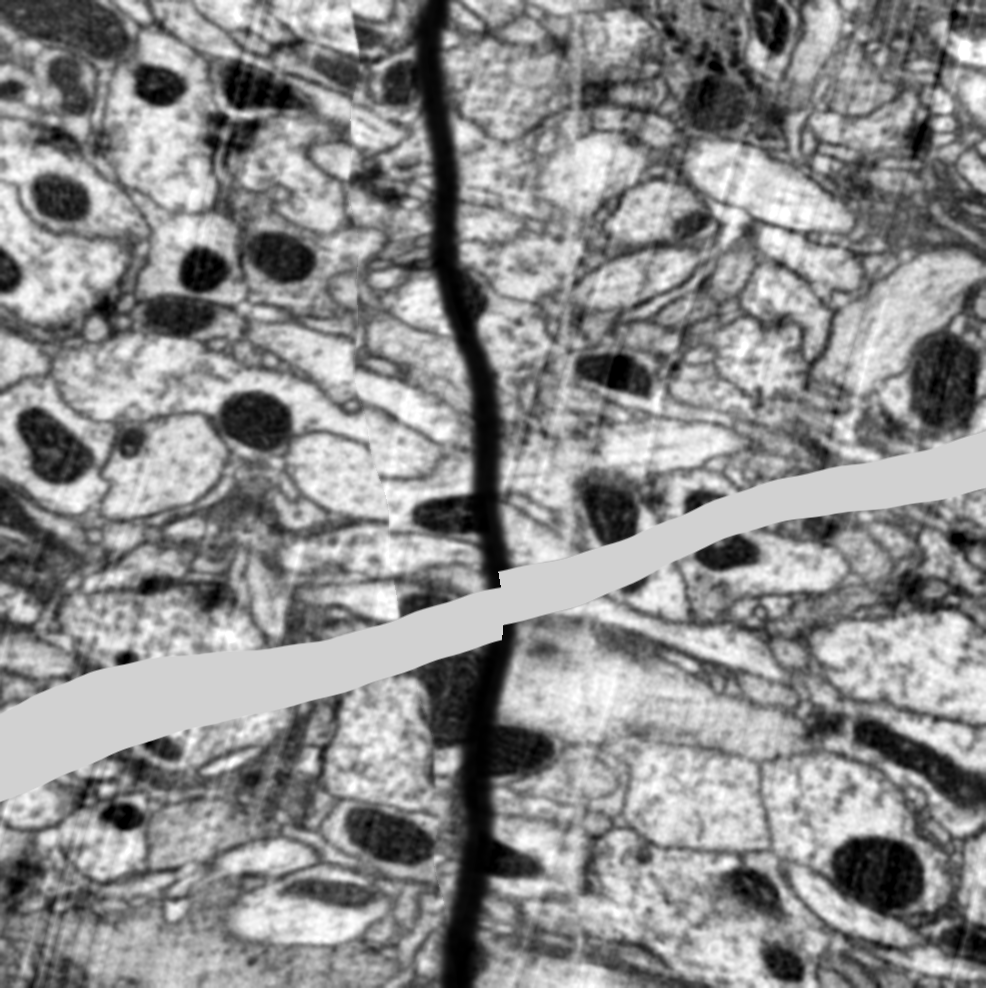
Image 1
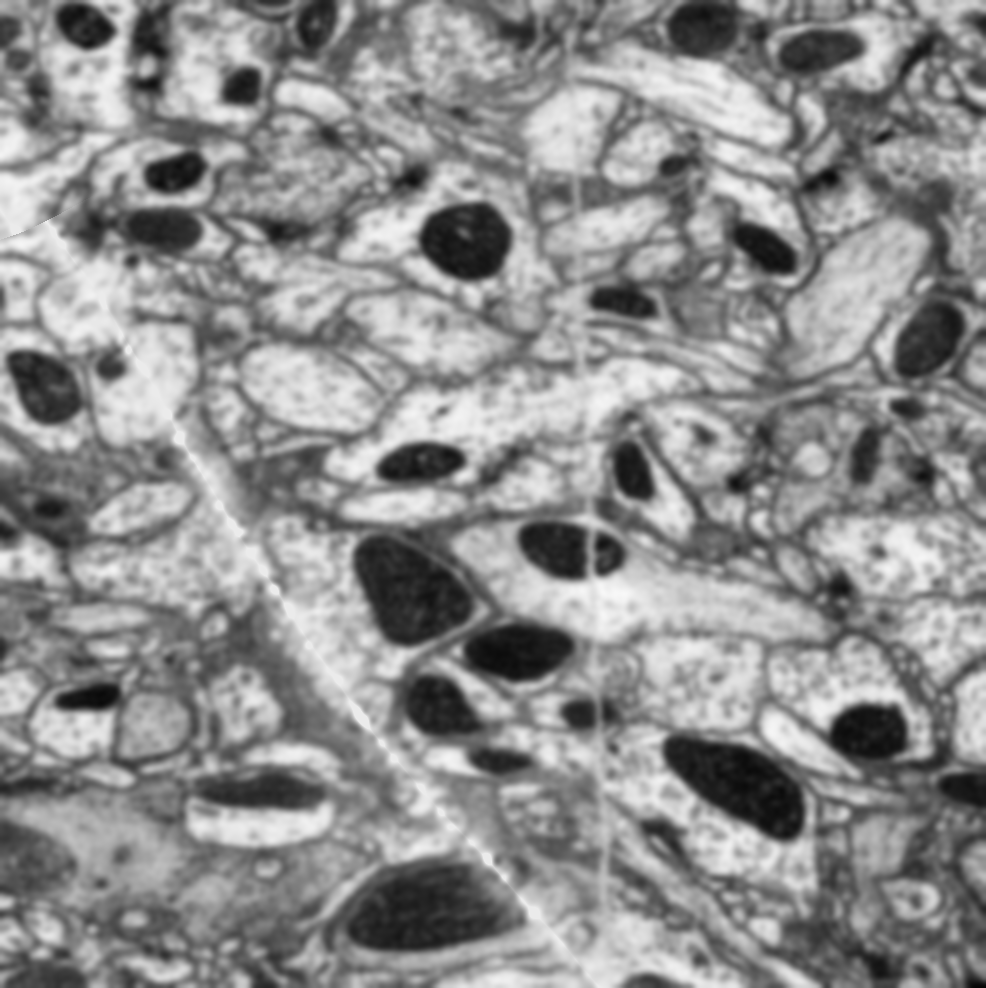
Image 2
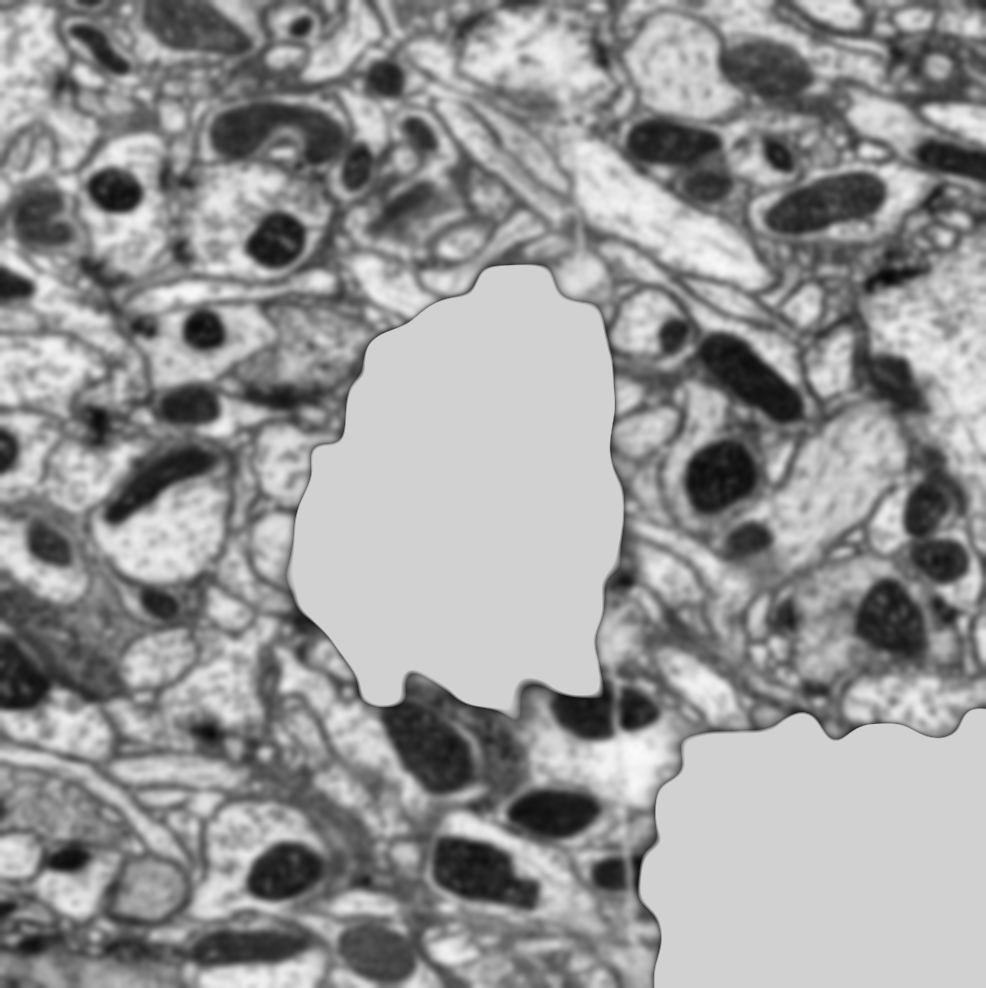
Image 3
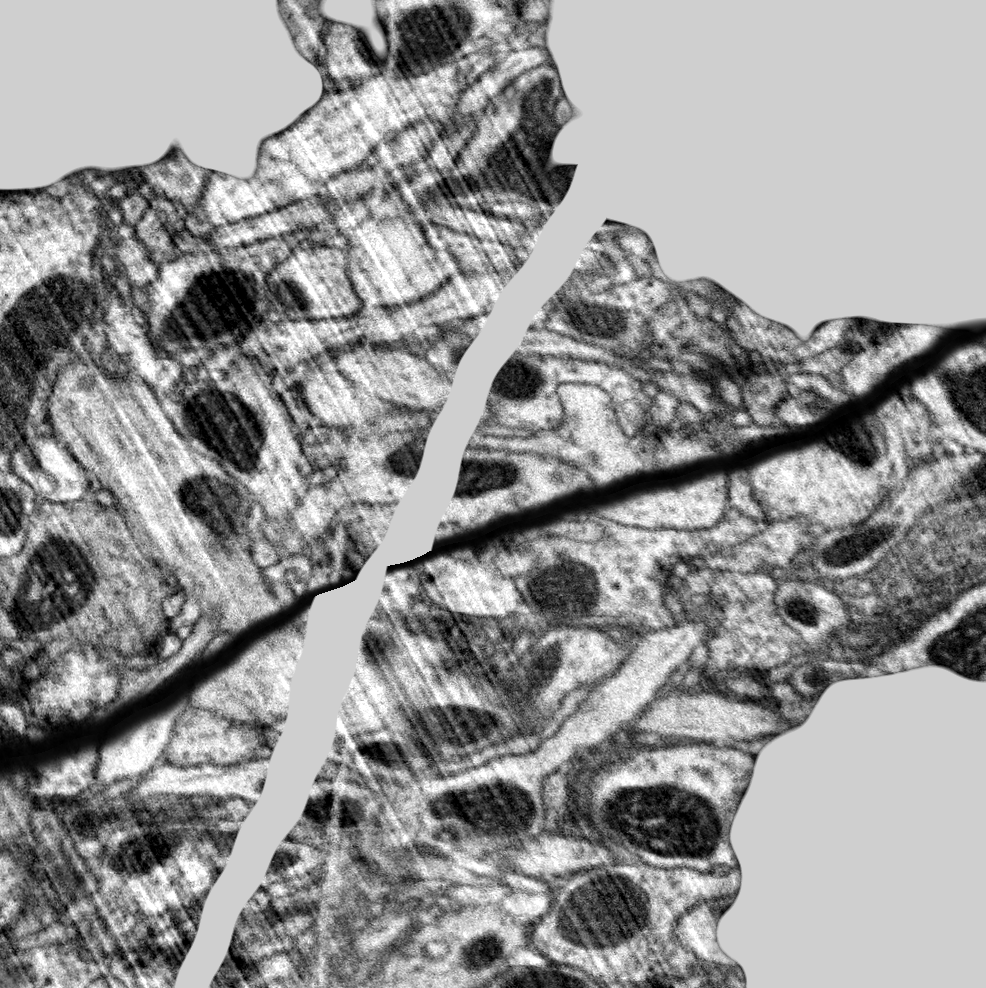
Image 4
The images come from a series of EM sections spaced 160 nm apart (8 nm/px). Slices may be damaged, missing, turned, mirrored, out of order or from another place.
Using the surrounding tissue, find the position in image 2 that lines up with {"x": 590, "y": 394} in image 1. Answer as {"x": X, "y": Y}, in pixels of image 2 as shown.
{"x": 607, "y": 328}

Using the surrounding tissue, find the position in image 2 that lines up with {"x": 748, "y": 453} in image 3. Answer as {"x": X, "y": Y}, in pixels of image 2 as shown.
{"x": 733, "y": 297}

